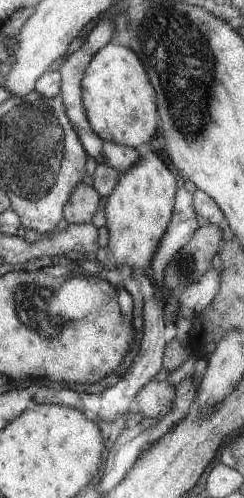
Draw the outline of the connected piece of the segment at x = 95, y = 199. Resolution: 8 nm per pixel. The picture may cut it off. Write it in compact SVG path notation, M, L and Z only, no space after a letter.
M81 181L69 197L64 208L64 225L89 223L103 207L103 197L92 186Z

